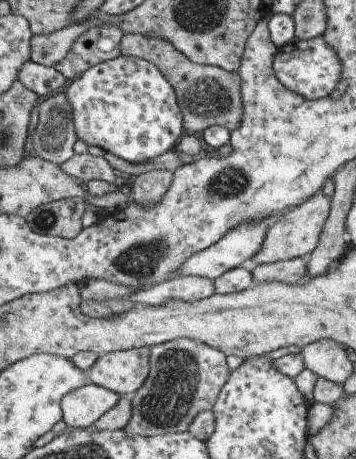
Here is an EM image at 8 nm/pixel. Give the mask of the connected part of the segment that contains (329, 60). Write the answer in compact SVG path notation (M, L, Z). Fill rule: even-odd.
M323 36L312 39L295 39L286 46L280 46L273 54L272 69L276 79L292 93L300 94L307 100L327 97L339 80L340 60L334 49Z

